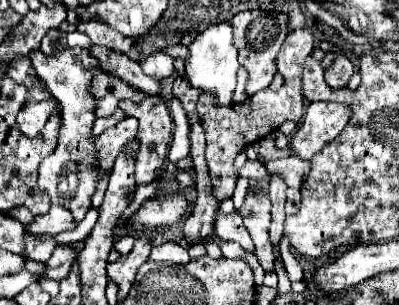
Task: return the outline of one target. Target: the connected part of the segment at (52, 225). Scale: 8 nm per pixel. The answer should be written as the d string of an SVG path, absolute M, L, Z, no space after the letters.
M51 205L49 213L43 217L35 217L31 225L25 225L25 231L41 237L41 235L59 235L61 231L71 231L75 227L77 221L73 219L71 211L67 211L61 205Z

